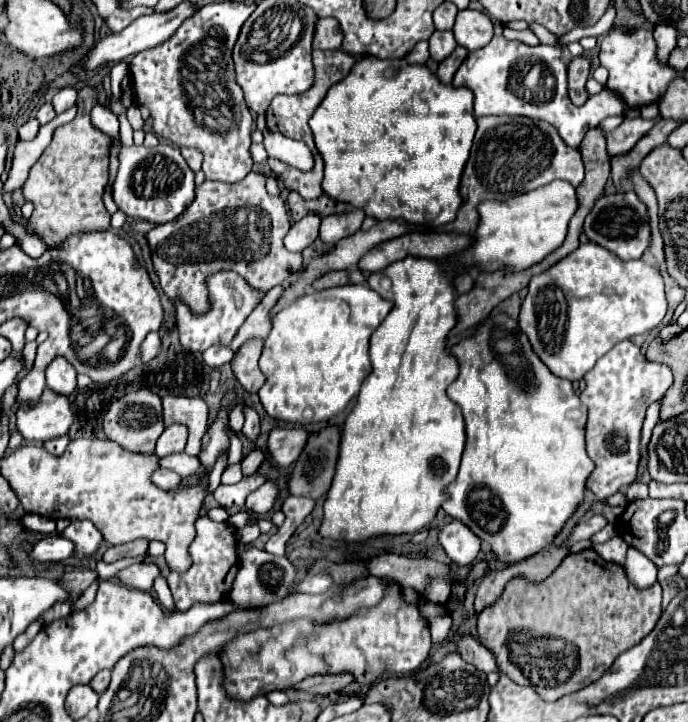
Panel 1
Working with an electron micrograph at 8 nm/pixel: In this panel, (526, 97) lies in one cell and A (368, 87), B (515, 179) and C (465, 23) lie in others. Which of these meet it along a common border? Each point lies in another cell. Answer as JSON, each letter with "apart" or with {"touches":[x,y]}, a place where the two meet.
{"A":{"touches":[472,95]},"B":{"touches":[533,119]},"C":{"touches":[483,45]}}

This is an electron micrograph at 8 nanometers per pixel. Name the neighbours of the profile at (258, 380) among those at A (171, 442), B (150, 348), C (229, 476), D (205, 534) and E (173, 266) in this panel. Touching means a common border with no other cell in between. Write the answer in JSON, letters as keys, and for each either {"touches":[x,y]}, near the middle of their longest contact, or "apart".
{"A":"apart","B":"apart","C":"apart","D":"apart","E":"apart"}

